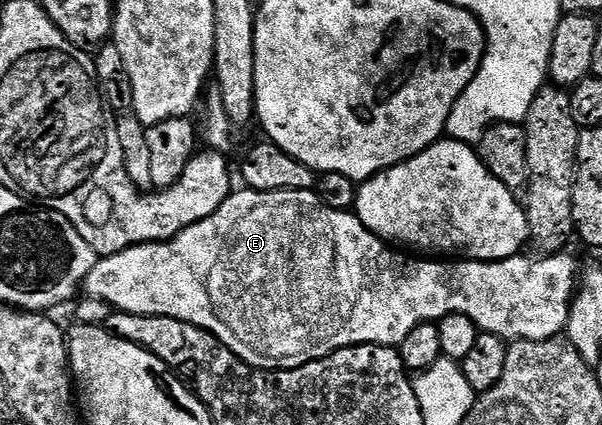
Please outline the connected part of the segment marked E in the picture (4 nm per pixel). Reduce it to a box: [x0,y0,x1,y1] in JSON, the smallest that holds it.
[83,189,579,371]

